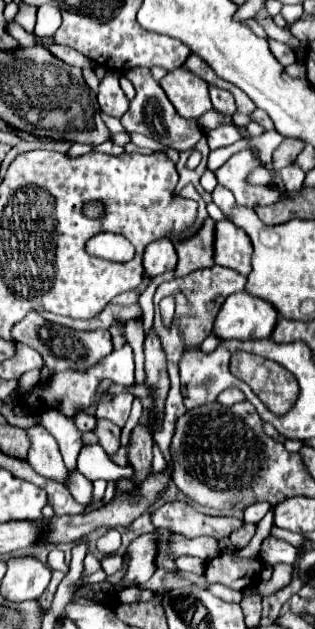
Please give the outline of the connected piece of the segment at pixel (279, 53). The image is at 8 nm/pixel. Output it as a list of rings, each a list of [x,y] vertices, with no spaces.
[[[269,40],[269,48],[271,48],[271,54],[283,64],[283,66],[289,66],[295,62],[295,54],[293,50],[287,46],[287,44],[281,44],[277,40]]]

